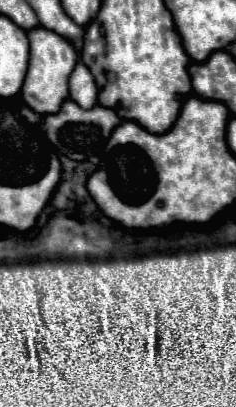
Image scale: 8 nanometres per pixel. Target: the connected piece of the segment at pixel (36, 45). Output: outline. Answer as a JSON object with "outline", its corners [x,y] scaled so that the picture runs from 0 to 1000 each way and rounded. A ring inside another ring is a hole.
{"outline":[[[157,64],[114,79],[123,103],[131,103],[131,143],[123,143],[123,172],[89,216],[97,246],[165,280],[233,280],[250,275],[250,260],[284,246],[292,221],[284,221],[284,197],[301,187],[301,172],[318,167],[335,133],[318,113],[250,88],[225,74],[199,74],[182,64]]]}

